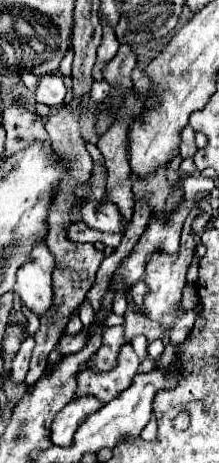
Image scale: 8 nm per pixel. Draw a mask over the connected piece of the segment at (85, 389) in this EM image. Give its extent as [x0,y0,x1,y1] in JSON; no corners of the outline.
[74,345,140,403]

